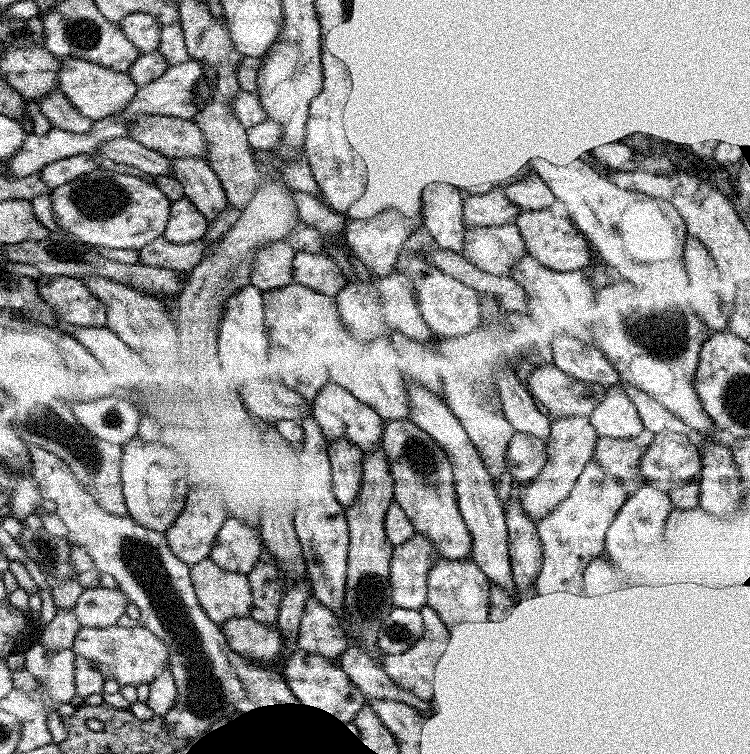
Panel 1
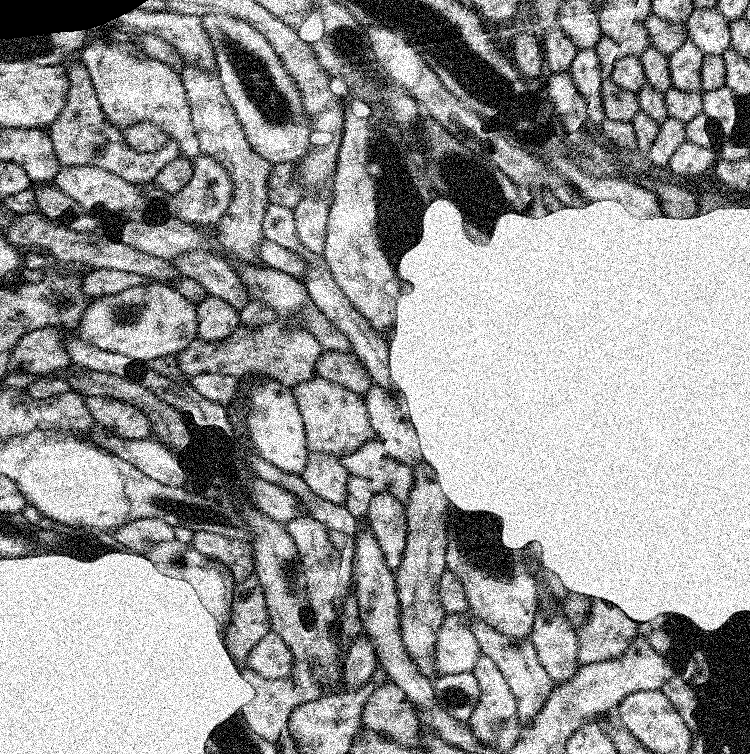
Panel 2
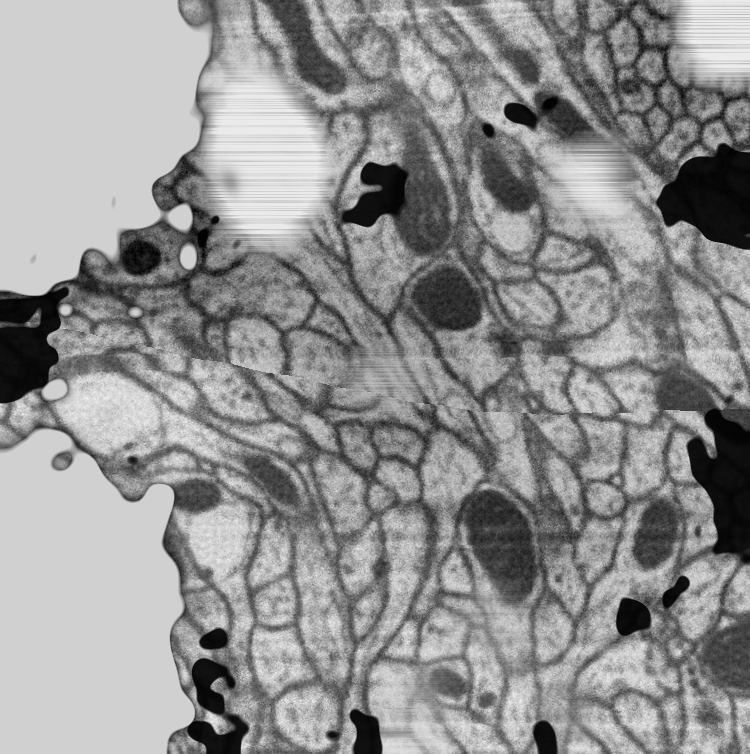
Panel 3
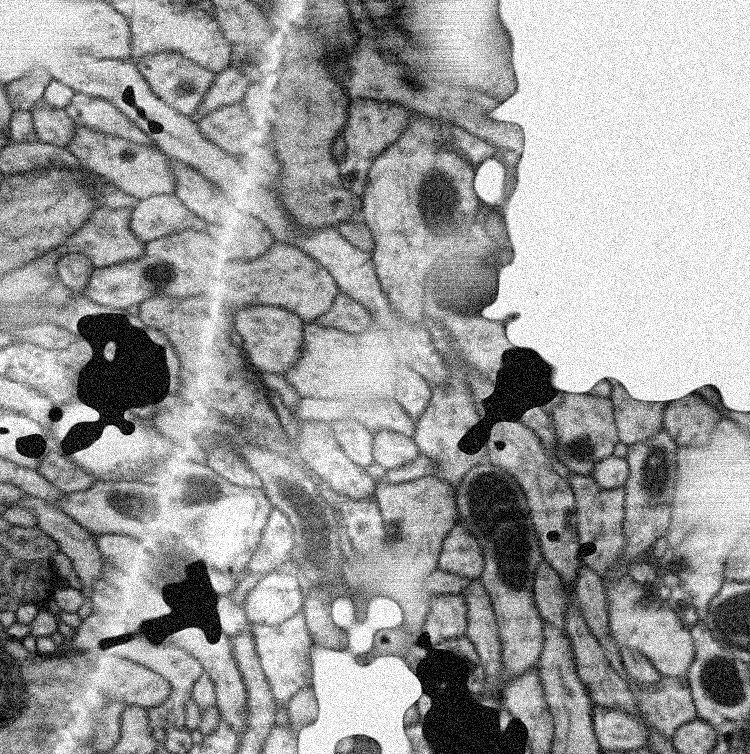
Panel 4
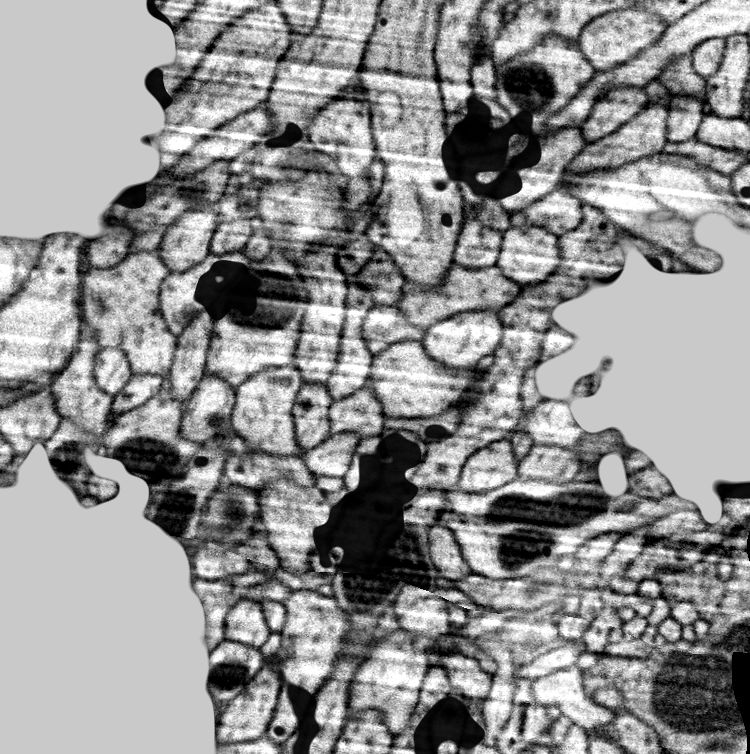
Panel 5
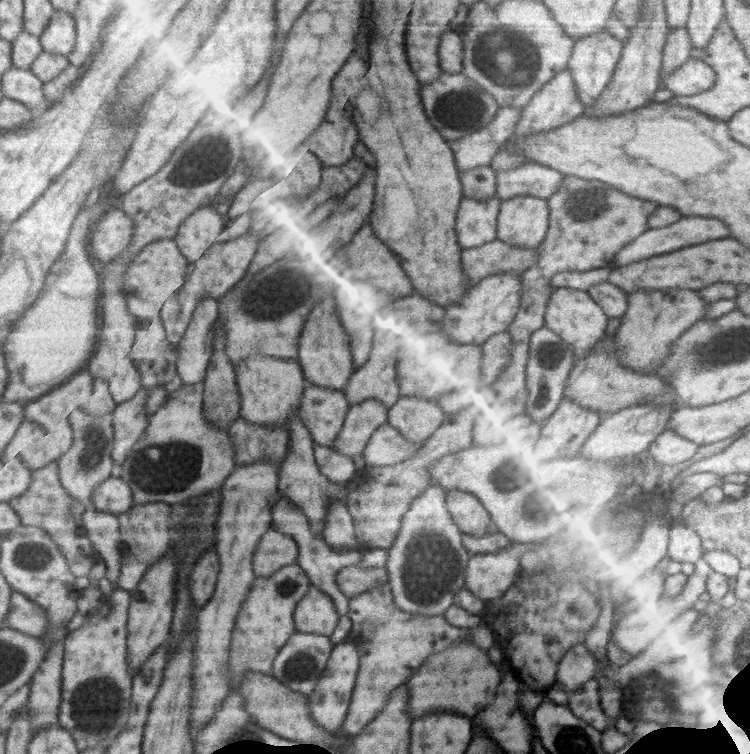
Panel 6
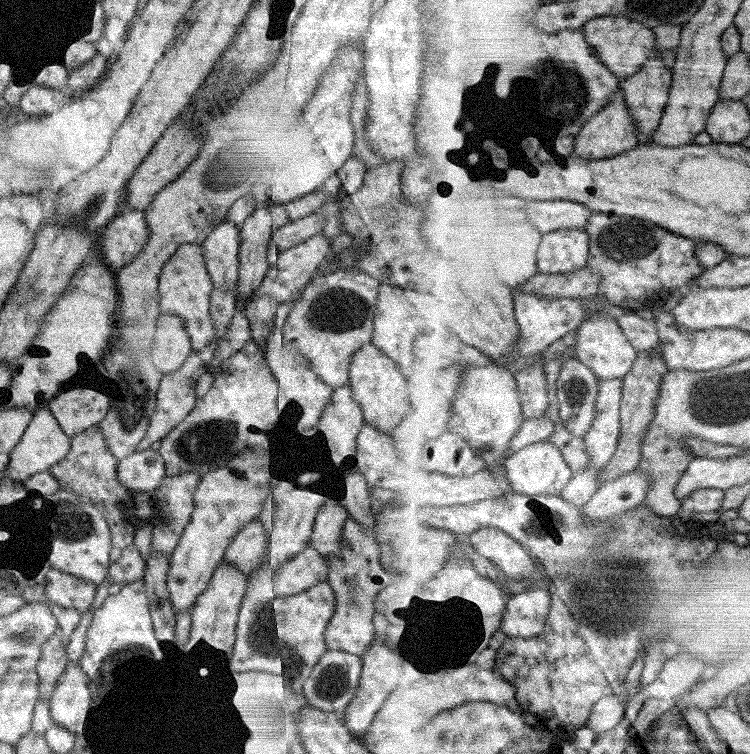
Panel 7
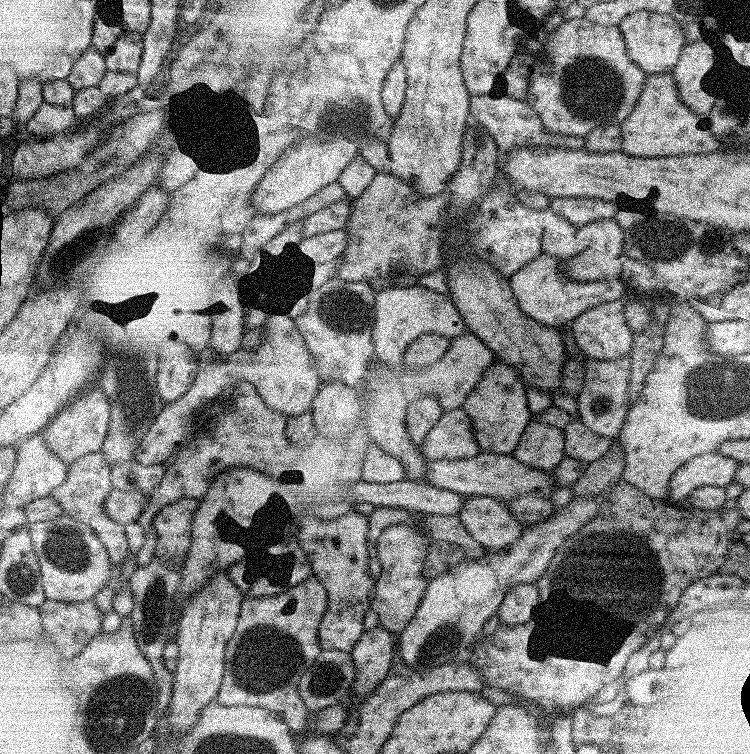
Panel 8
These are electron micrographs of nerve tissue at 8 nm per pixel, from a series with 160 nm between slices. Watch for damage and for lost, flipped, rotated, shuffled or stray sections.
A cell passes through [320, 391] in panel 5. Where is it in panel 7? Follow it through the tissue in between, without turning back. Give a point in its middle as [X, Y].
[373, 455]

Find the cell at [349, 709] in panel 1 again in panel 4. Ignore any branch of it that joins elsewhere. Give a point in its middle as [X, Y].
[420, 745]

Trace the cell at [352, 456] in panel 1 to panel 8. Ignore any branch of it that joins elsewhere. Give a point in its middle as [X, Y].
[423, 413]

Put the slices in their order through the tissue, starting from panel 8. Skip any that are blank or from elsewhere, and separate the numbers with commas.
8, 7, 6, 5, 4, 3, 2, 1

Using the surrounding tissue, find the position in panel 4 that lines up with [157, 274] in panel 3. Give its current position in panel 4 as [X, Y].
[181, 294]

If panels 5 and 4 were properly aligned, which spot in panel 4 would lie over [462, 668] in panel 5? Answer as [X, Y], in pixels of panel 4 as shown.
[222, 656]

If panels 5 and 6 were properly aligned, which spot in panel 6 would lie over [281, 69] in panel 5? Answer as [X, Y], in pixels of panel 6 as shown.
[280, 47]

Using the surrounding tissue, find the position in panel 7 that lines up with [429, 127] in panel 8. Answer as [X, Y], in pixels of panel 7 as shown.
[393, 115]

